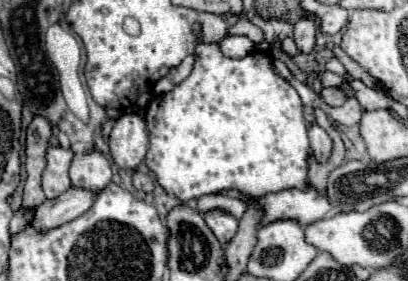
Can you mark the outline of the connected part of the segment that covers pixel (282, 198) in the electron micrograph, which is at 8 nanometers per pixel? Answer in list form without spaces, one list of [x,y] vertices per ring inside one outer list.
[[[307,186],[305,190],[281,190],[275,194],[267,194],[261,198],[263,206],[267,206],[267,218],[263,222],[273,222],[279,218],[299,218],[303,224],[317,222],[333,210],[333,204],[327,194],[321,194],[317,188]]]

